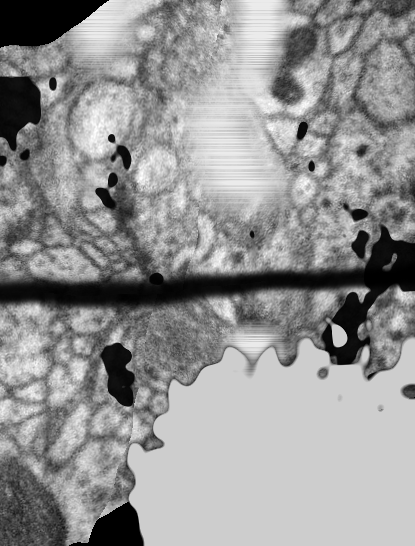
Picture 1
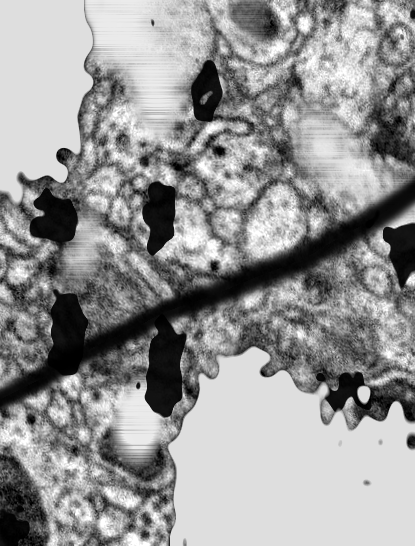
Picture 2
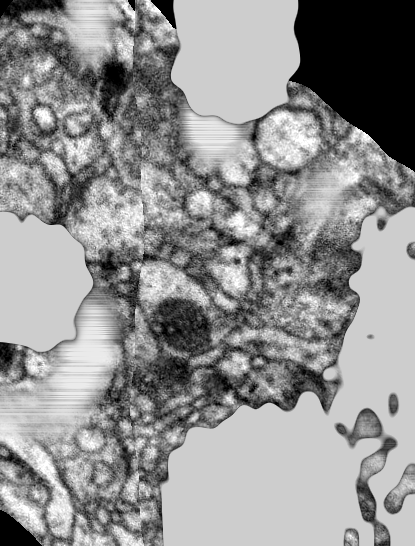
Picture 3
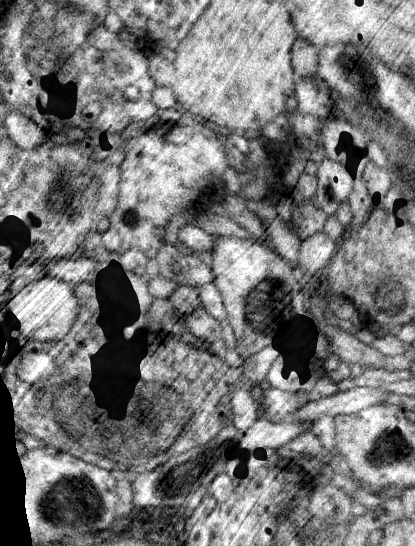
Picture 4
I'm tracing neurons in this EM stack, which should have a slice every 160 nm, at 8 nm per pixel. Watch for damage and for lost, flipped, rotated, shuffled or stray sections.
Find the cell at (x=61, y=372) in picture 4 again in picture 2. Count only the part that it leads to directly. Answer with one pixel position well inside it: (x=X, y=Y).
(x=324, y=334)

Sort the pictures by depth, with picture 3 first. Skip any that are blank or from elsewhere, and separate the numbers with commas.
3, 4, 2, 1

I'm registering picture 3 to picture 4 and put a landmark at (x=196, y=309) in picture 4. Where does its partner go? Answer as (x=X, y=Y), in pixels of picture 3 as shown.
(x=218, y=264)

